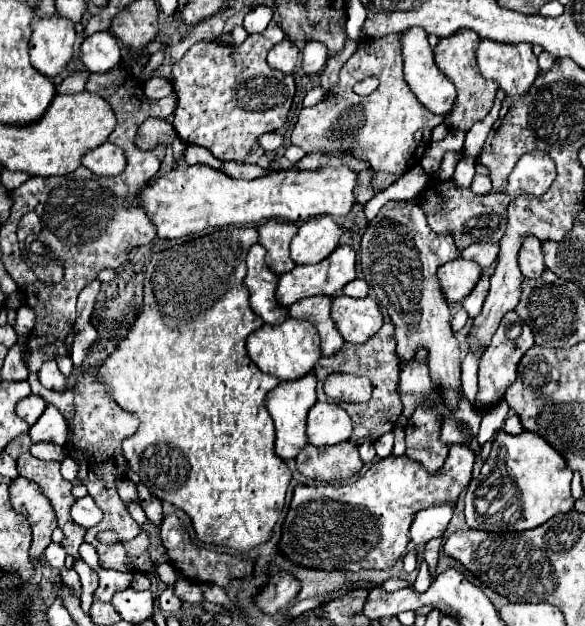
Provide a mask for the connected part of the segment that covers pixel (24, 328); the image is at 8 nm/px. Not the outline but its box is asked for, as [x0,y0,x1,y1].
[16,305,36,333]

